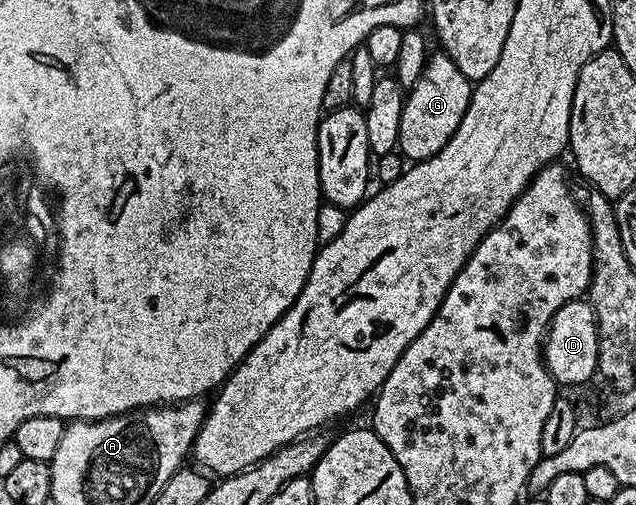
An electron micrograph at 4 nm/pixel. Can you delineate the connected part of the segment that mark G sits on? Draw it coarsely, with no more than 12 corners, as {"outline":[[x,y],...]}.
{"outline":[[429,54],[404,100],[398,144],[408,161],[454,137],[473,80]]}

